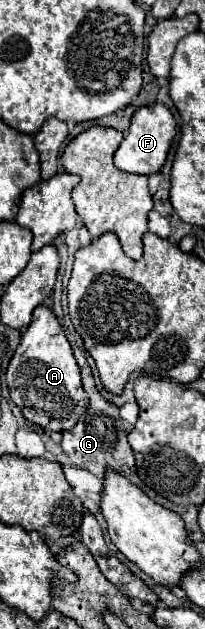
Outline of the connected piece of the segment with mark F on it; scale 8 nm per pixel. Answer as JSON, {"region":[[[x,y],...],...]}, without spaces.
{"region":[[[152,103],[152,105],[140,107],[140,109],[136,109],[130,129],[114,155],[114,165],[126,173],[138,173],[138,175],[158,173],[162,169],[162,165],[166,163],[174,135],[176,135],[176,121],[172,117],[172,113],[168,111],[168,107],[164,107],[162,103]]]}

